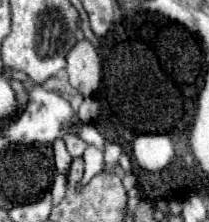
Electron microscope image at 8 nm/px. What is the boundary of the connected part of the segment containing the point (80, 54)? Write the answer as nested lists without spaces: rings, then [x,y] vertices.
[[[83,39],[67,55],[67,73],[69,83],[83,97],[93,95],[101,83],[101,59],[95,47]]]

